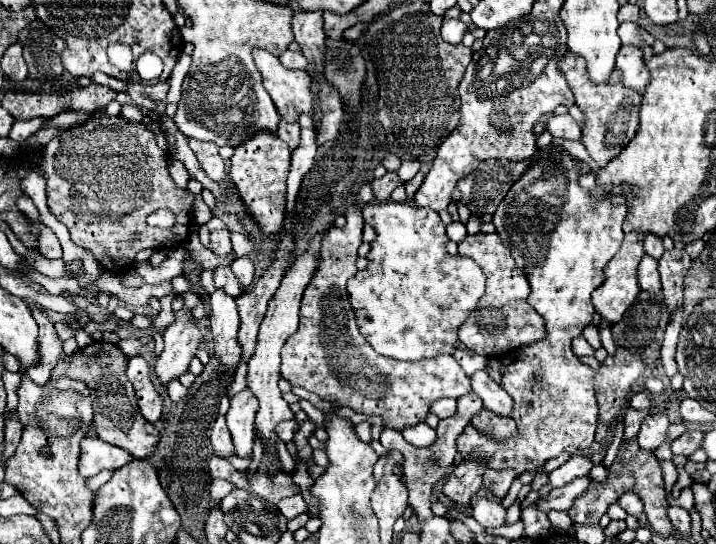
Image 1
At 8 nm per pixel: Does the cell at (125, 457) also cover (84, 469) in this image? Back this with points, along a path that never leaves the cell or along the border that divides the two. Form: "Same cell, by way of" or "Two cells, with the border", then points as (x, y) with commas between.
Same cell, by way of (104, 461)

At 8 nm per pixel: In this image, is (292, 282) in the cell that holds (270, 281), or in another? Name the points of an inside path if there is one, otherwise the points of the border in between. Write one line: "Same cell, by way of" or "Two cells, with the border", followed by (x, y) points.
Two cells, with the border (258, 335), (259, 328), (267, 313), (269, 300), (273, 298), (277, 288), (281, 285), (281, 280), (286, 274), (287, 269)

